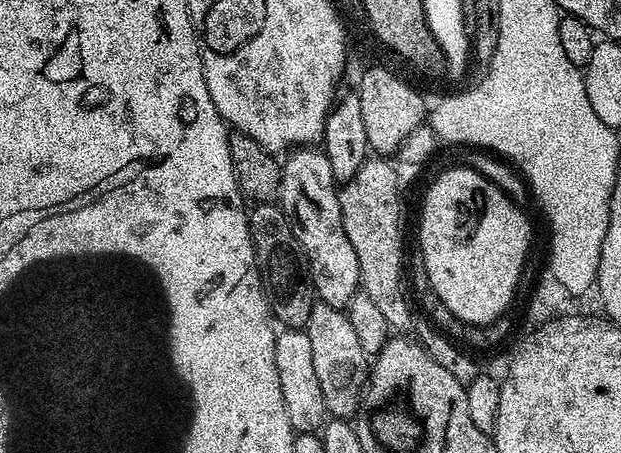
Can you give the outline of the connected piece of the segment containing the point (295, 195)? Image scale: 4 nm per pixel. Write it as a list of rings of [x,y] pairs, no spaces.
[[[294,149],[285,159],[281,164],[278,199],[282,212],[289,217],[296,233],[296,241],[300,241],[306,250],[306,263],[310,267],[315,296],[321,302],[345,309],[350,306],[352,297],[359,294],[361,271],[356,251],[345,232],[340,189],[332,173],[332,165],[328,165],[326,152],[321,149]]]

